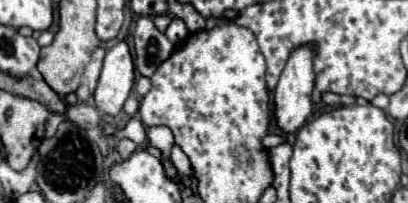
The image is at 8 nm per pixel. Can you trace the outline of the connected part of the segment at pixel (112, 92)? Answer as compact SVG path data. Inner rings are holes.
M118 42L106 52L102 74L94 90L96 108L102 114L120 114L134 86L134 62L126 42Z

